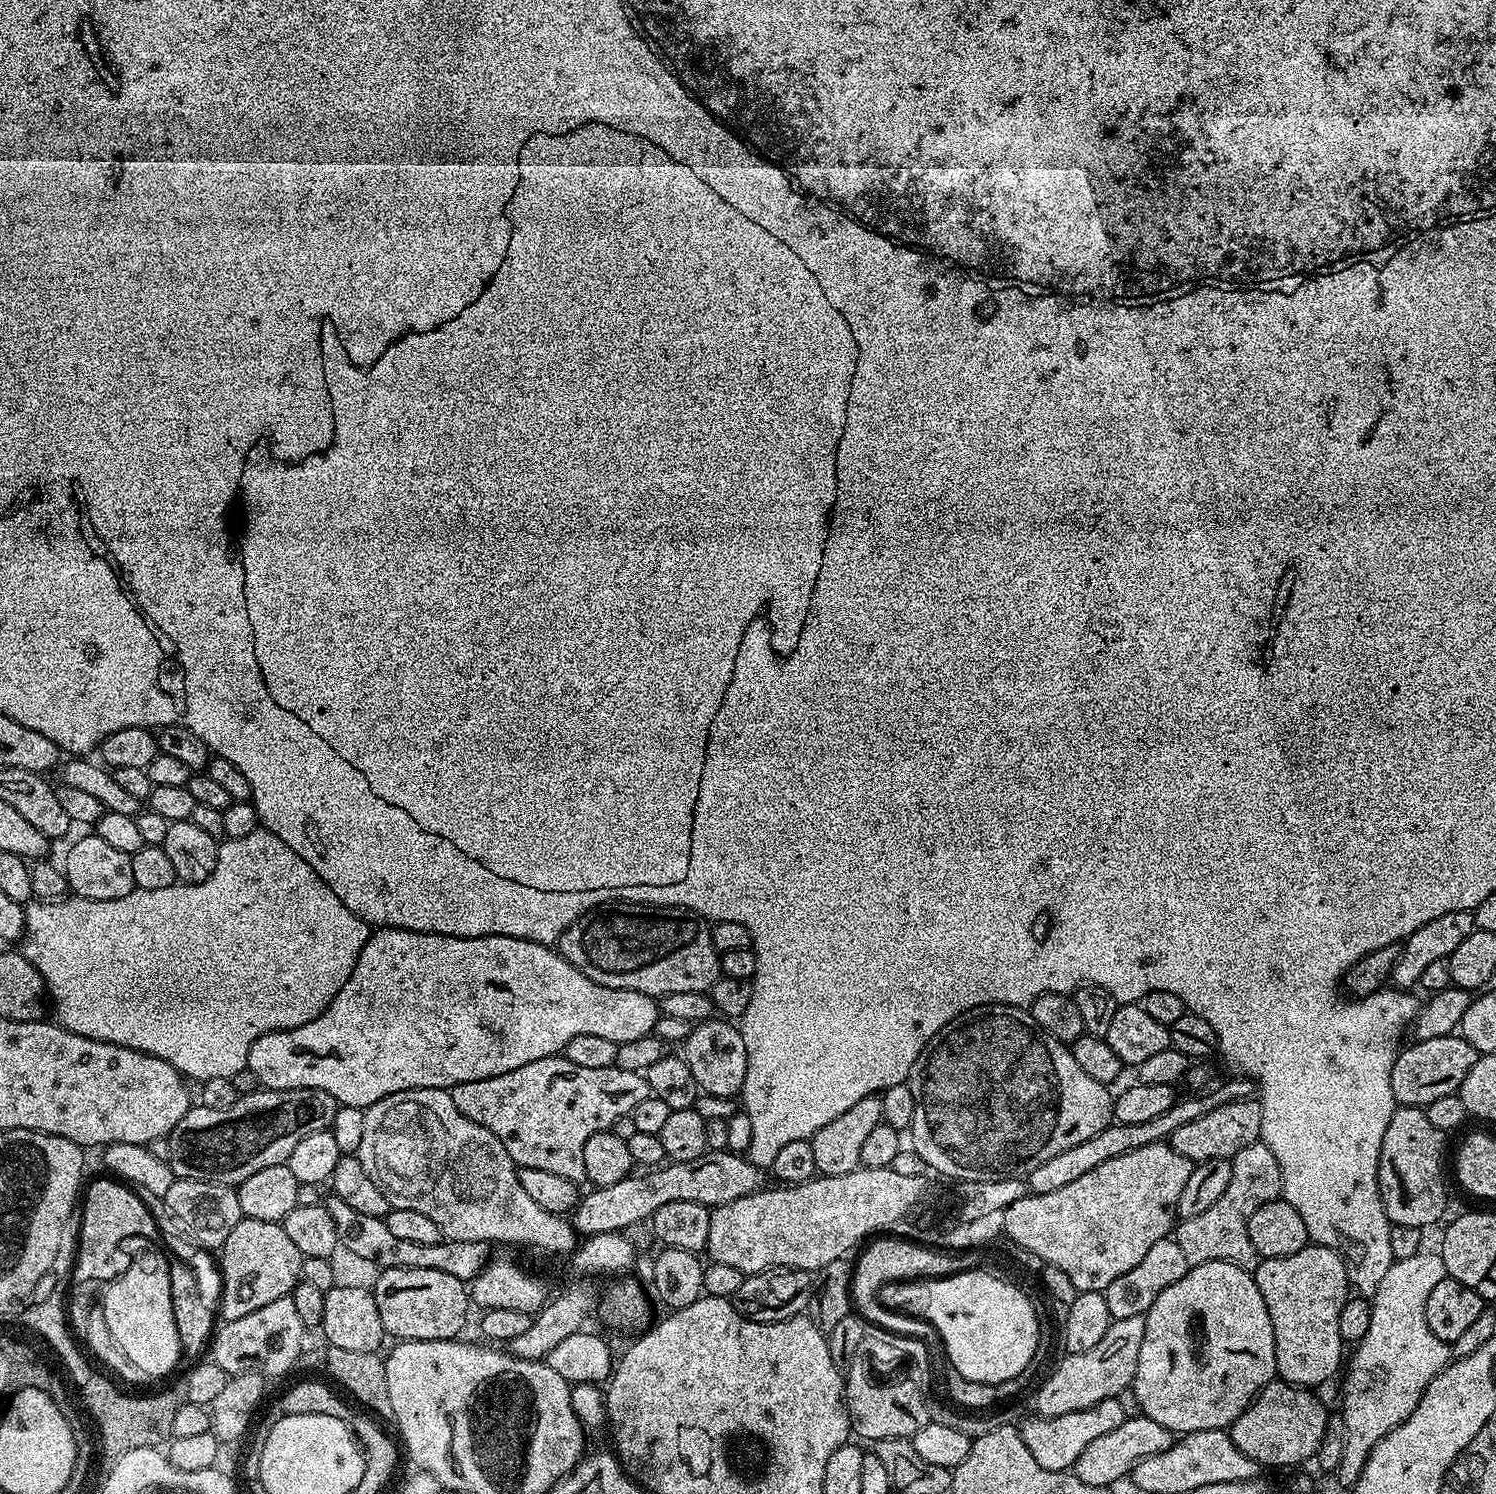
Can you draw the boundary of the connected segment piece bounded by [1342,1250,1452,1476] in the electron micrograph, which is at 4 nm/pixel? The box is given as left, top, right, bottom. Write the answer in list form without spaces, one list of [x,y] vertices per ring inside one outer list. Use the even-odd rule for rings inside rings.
[[[1439,1251],[1416,1252],[1413,1256],[1393,1259],[1390,1270],[1378,1282],[1378,1290],[1370,1297],[1372,1313],[1370,1314],[1370,1330],[1355,1345],[1352,1365],[1342,1376],[1342,1384],[1352,1392],[1352,1388],[1364,1388],[1364,1392],[1356,1392],[1356,1396],[1364,1396],[1364,1404],[1356,1404],[1356,1412],[1352,1412],[1352,1424],[1368,1436],[1368,1440],[1356,1440],[1356,1428],[1352,1428],[1352,1440],[1348,1440],[1348,1448],[1343,1448],[1344,1476],[1348,1476],[1348,1464],[1364,1464],[1364,1444],[1373,1448],[1390,1430],[1394,1430],[1406,1419],[1404,1412],[1412,1413],[1414,1406],[1422,1398],[1426,1386],[1443,1368],[1447,1368],[1452,1360],[1452,1349],[1449,1341],[1438,1338],[1430,1326],[1426,1326],[1426,1298],[1430,1298],[1430,1290],[1438,1286],[1438,1282],[1446,1279],[1444,1263]]]

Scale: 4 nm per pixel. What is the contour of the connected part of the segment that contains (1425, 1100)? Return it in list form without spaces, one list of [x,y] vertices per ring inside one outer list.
[[[1459,1034],[1416,1040],[1409,1048],[1408,1045],[1401,1047],[1399,1054],[1396,1055],[1394,1070],[1390,1070],[1390,1090],[1394,1090],[1397,1105],[1405,1108],[1424,1108],[1438,1098],[1457,1095],[1466,1074],[1470,1074],[1470,1070],[1474,1070],[1477,1059],[1478,1054],[1474,1050],[1474,1046],[1470,1046],[1470,1042],[1466,1042],[1464,1037]]]

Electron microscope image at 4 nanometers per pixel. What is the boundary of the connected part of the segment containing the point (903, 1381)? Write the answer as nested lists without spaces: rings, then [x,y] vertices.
[[[875,1338],[864,1340],[862,1346],[858,1346],[858,1354],[854,1354],[854,1362],[846,1369],[844,1402],[848,1409],[848,1423],[851,1431],[861,1436],[861,1441],[910,1438],[929,1424],[924,1420],[927,1412],[924,1408],[924,1363],[929,1360],[928,1348],[922,1340],[900,1338],[897,1341],[897,1344],[888,1345]]]

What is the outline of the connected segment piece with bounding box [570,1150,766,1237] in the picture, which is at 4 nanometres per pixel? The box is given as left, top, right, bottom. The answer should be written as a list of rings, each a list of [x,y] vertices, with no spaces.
[[[730,1151],[703,1152],[698,1158],[690,1162],[668,1162],[658,1168],[641,1171],[622,1178],[622,1182],[614,1182],[614,1186],[605,1188],[593,1187],[592,1192],[585,1191],[580,1198],[580,1205],[571,1213],[572,1225],[581,1233],[586,1232],[589,1237],[598,1234],[610,1234],[611,1232],[623,1233],[624,1228],[632,1228],[635,1224],[651,1221],[654,1210],[666,1206],[666,1202],[698,1202],[708,1205],[709,1209],[718,1207],[719,1204],[734,1202],[738,1198],[746,1198],[746,1194],[754,1194],[765,1187],[765,1173],[759,1166],[752,1163],[747,1155]]]

